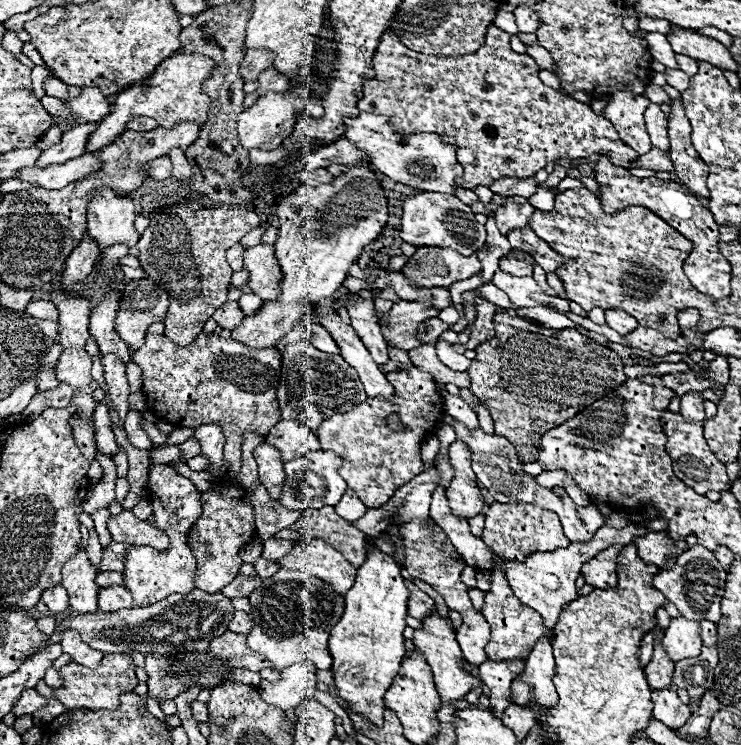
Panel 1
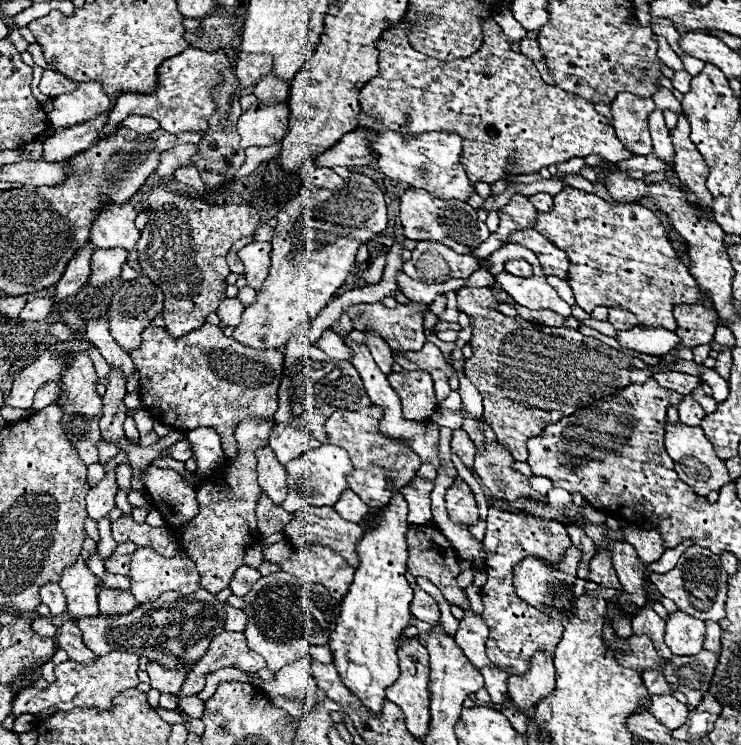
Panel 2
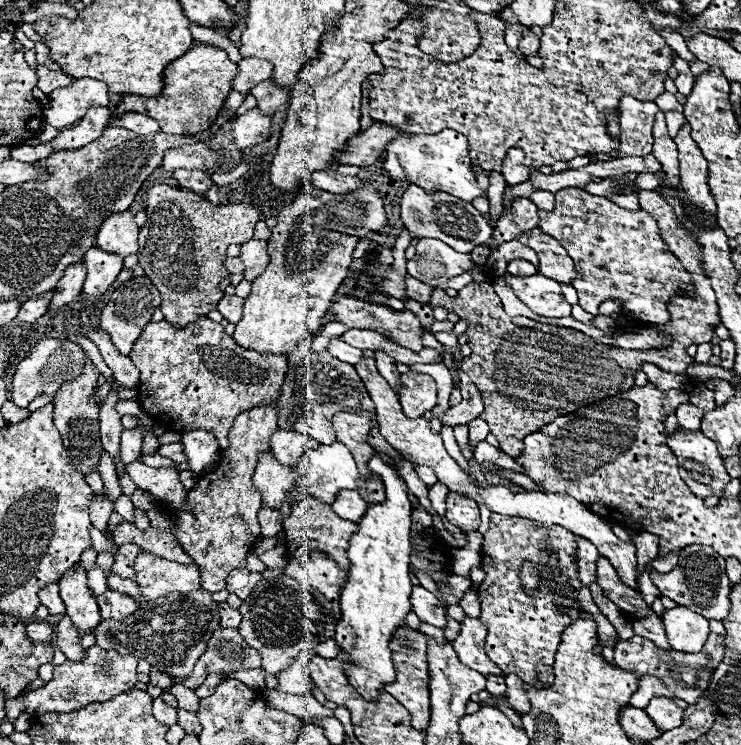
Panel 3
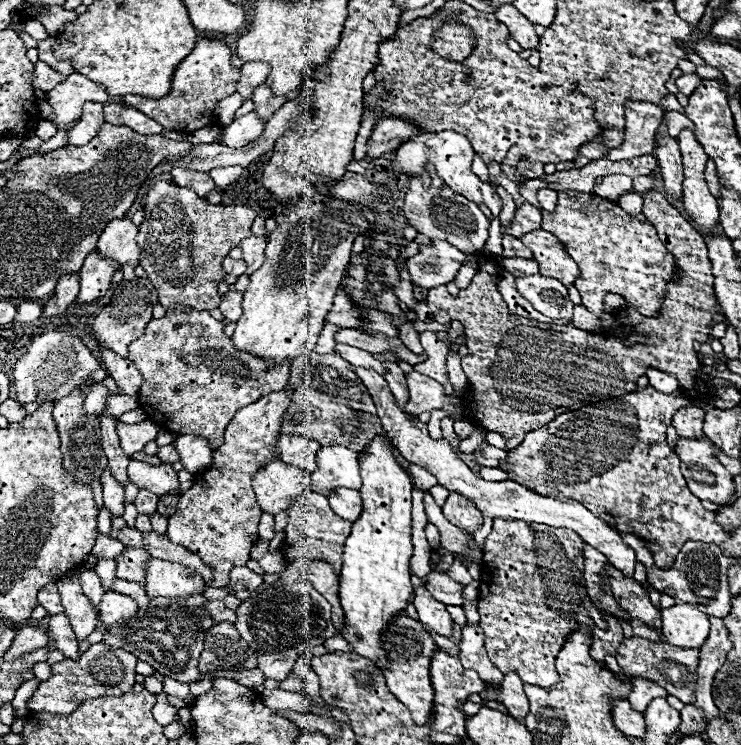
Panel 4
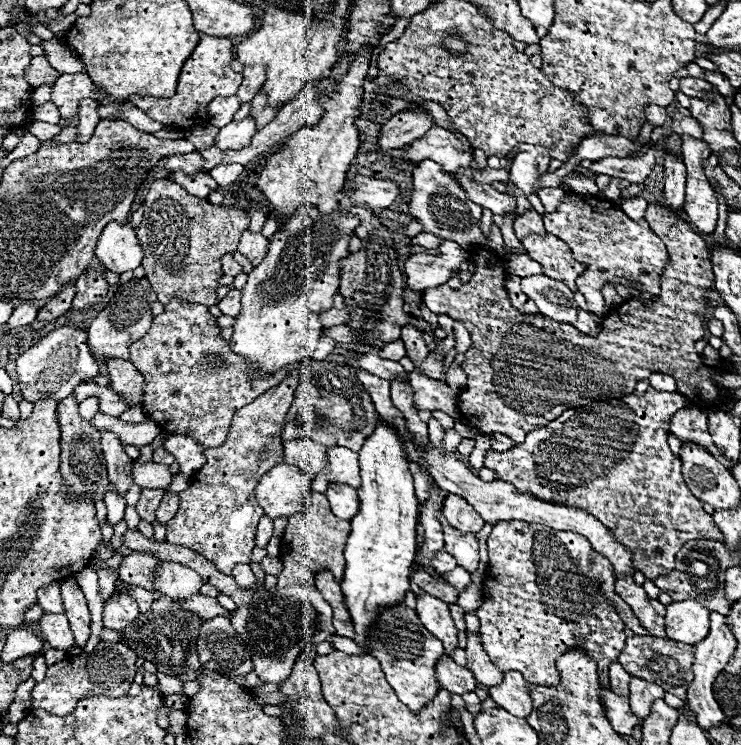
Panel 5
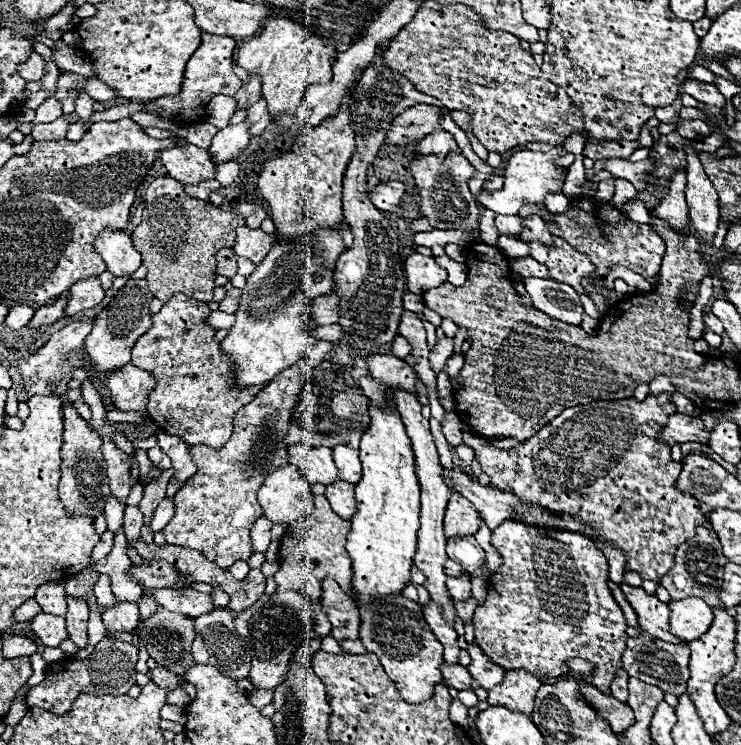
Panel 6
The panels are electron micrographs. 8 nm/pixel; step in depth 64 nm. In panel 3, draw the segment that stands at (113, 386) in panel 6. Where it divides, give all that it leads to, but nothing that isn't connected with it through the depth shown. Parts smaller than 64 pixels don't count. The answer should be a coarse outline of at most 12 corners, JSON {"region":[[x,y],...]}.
{"region":[[102,330],[88,332],[114,380],[136,392],[138,368]]}

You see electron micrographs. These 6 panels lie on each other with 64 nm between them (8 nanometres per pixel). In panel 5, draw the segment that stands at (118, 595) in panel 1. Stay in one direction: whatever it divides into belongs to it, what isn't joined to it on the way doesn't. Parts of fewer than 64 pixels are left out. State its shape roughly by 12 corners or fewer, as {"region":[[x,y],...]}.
{"region":[[116,594],[104,604],[104,626],[122,632],[138,604]]}

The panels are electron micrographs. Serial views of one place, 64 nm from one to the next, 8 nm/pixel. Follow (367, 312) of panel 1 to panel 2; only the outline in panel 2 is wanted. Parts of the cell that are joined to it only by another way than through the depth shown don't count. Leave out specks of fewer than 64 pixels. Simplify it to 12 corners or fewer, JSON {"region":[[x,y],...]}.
{"region":[[366,330],[378,368],[392,374],[392,350],[376,332]]}

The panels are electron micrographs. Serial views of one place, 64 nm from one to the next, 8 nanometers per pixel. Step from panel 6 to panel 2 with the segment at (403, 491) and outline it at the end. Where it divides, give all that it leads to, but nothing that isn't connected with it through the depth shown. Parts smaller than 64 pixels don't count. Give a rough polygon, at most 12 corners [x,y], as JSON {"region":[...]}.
{"region":[[408,504],[366,522],[330,636],[342,682],[378,714],[410,624]]}

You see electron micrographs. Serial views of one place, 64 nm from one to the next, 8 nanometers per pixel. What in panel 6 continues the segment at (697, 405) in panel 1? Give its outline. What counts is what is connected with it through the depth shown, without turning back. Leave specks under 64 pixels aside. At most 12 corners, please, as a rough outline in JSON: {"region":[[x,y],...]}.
{"region":[[672,414],[658,434],[666,446],[708,442],[702,420]]}

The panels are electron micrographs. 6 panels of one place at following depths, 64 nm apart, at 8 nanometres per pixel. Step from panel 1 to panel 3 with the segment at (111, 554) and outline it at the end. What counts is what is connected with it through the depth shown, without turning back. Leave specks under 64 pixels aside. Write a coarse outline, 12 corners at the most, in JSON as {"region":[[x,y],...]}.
{"region":[[124,544],[116,552],[112,574],[136,580],[134,562],[142,552],[136,544]]}

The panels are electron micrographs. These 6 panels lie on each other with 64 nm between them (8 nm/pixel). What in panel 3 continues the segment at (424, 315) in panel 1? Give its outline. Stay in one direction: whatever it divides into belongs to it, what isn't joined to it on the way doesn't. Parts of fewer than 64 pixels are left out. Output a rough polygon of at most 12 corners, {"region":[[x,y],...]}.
{"region":[[338,296],[334,320],[376,330],[414,352],[422,328],[414,312]]}

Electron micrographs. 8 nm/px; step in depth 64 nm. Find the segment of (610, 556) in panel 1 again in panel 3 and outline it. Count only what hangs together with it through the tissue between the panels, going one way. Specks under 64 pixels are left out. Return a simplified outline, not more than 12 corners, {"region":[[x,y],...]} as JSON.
{"region":[[608,558],[598,560],[596,578],[604,594],[634,618],[650,606],[620,580]]}

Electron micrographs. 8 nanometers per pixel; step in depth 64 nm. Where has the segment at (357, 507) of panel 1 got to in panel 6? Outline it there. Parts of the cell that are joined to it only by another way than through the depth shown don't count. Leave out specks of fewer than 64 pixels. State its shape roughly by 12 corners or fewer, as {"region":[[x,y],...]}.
{"region":[[354,484],[326,486],[332,510],[344,520],[354,516]]}

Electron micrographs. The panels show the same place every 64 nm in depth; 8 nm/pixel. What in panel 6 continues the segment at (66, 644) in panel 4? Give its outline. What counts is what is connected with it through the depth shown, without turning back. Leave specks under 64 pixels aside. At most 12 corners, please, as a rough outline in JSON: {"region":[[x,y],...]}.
{"region":[[40,612],[30,628],[44,646],[58,646],[68,638],[60,616]]}

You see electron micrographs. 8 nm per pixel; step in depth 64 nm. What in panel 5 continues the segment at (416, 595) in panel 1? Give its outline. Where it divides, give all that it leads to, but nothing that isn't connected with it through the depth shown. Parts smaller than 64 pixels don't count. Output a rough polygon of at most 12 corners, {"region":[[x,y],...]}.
{"region":[[418,596],[422,624],[444,644],[446,656],[458,648],[448,604]]}

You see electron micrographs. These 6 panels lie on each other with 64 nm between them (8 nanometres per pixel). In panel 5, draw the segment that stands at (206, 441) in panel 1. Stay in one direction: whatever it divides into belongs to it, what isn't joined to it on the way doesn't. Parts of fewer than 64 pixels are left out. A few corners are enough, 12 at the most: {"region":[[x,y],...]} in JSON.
{"region":[[170,434],[164,444],[180,464],[194,476],[206,462],[202,446],[190,436]]}

